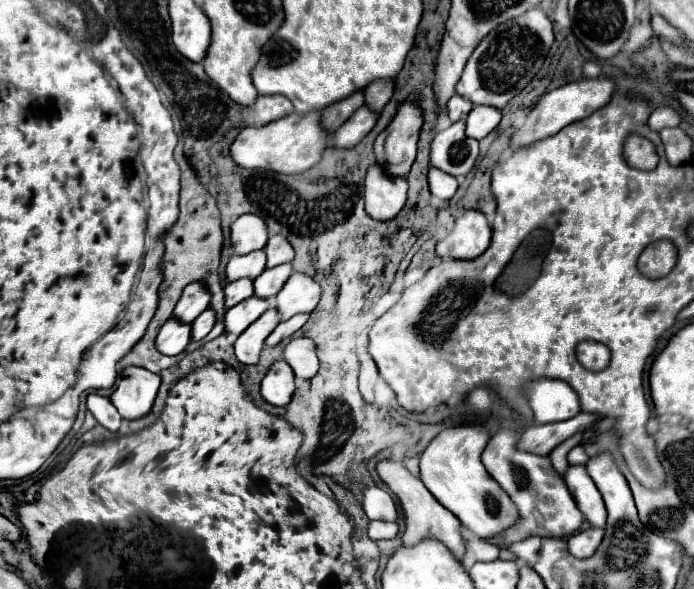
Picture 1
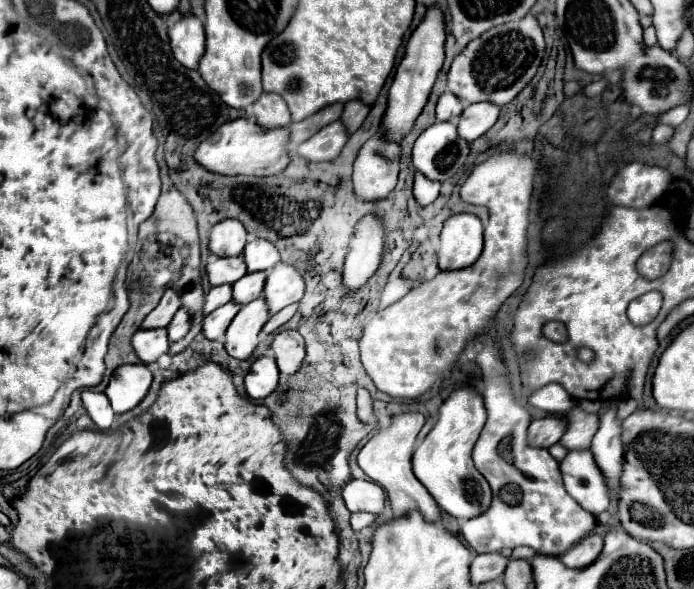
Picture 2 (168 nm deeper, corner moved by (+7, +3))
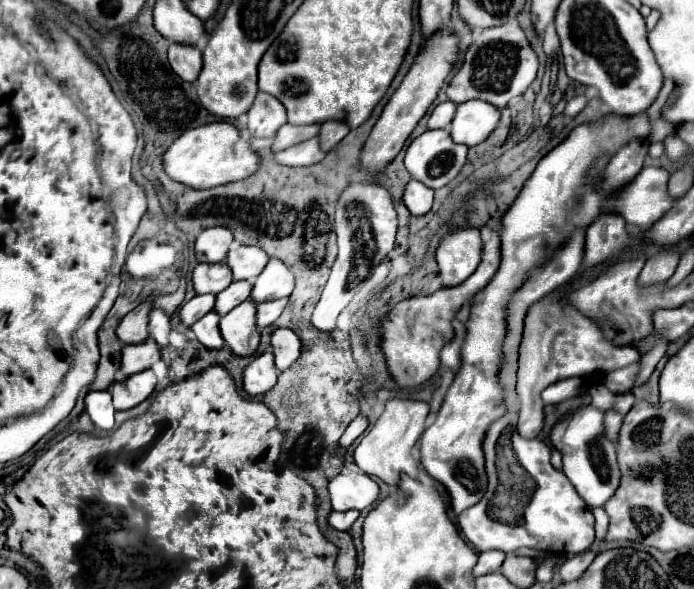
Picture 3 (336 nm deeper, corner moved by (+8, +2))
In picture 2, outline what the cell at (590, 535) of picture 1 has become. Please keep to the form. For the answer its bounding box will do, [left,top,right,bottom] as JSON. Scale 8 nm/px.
[560,533,602,569]

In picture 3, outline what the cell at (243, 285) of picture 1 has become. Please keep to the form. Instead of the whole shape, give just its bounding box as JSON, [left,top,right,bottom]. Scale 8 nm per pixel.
[179,294,217,326]

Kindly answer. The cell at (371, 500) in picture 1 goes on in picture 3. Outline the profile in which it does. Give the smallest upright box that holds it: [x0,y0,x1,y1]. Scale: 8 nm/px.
[329,474,379,510]

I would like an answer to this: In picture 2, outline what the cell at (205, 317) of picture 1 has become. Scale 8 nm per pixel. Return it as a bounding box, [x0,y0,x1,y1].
[166,309,190,341]

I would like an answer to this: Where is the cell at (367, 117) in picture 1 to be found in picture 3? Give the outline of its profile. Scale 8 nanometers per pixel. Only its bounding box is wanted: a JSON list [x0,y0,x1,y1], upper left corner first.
[275,138,327,166]

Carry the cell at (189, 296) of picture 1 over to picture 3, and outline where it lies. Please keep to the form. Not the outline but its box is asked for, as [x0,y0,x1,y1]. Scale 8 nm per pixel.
[117,302,153,344]

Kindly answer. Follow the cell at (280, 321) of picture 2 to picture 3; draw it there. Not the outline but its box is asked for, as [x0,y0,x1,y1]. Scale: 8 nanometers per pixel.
[257,298,287,330]

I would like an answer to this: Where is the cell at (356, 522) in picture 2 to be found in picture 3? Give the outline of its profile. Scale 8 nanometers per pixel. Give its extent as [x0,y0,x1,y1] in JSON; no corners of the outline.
[329,510,359,530]

